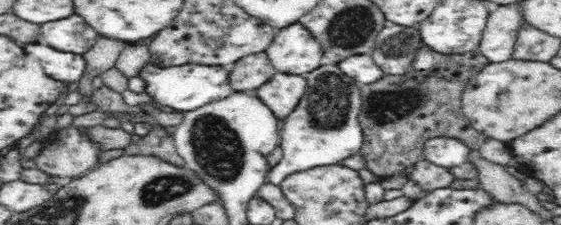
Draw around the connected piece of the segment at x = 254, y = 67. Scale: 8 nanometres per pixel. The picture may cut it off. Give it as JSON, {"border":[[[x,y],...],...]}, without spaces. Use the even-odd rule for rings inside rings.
{"border":[[[265,53],[248,55],[229,68],[229,87],[233,87],[235,91],[251,91],[267,83],[277,72]]]}

